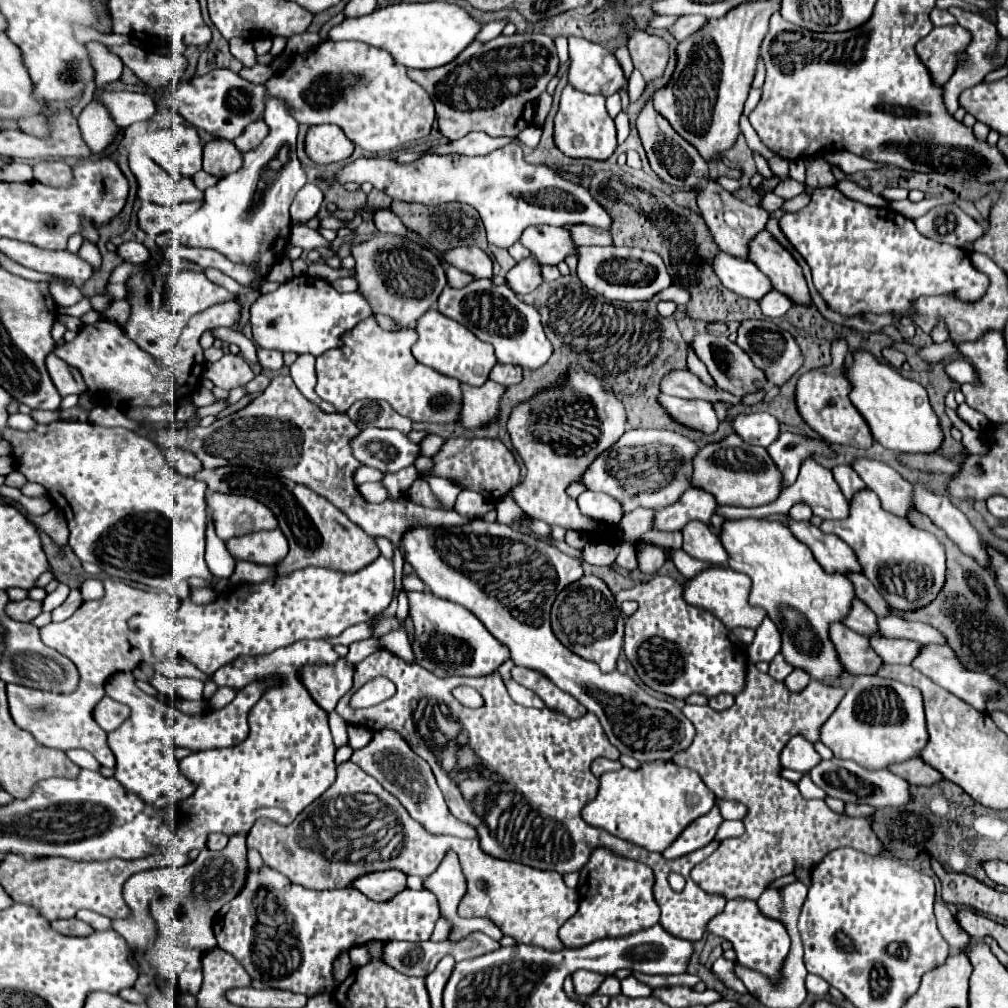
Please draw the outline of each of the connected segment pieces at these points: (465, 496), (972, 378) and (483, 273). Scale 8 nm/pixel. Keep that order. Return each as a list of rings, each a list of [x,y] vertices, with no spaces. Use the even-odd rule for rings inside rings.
[[[463,489],[455,501],[455,509],[459,515],[465,517],[485,517],[485,513],[495,509],[495,503],[485,501],[477,491]]]
[[[953,359],[951,363],[945,365],[945,371],[949,377],[953,377],[959,385],[961,383],[975,383],[977,375],[975,369],[971,367],[971,363],[967,363],[965,359]]]
[[[455,247],[443,253],[443,261],[473,275],[473,277],[493,277],[491,259],[479,247]]]

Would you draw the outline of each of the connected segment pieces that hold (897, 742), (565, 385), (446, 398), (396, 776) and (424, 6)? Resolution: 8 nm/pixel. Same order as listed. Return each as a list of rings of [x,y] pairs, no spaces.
[[[875,675],[855,677],[853,685],[847,689],[845,697],[841,699],[833,715],[825,721],[825,725],[821,725],[821,741],[833,751],[837,759],[851,759],[867,769],[885,769],[891,763],[901,763],[911,757],[919,757],[919,751],[927,743],[921,691],[917,691],[915,687],[903,685],[899,681],[883,679]]]
[[[569,367],[563,383],[547,387],[513,407],[507,431],[513,449],[527,467],[525,479],[509,491],[515,503],[527,515],[549,525],[561,525],[601,537],[601,527],[605,525],[581,515],[577,501],[567,497],[565,487],[577,483],[591,461],[625,433],[623,403],[611,391],[605,391],[603,383],[593,377],[593,373],[581,367]]]
[[[375,319],[361,321],[343,337],[343,347],[331,349],[317,357],[315,393],[333,403],[339,413],[345,413],[355,401],[361,399],[383,399],[399,415],[417,423],[455,423],[459,419],[463,399],[461,381],[417,363],[411,355],[415,341],[417,333],[413,329],[383,331]]]
[[[381,729],[375,733],[373,741],[365,747],[353,753],[353,763],[357,763],[361,769],[365,769],[371,777],[375,777],[391,795],[395,795],[401,805],[409,811],[413,819],[417,819],[427,831],[439,833],[439,835],[455,835],[463,839],[477,837],[477,831],[469,827],[469,823],[461,823],[449,809],[443,799],[443,793],[439,791],[433,771],[419,755],[413,753],[413,749],[407,745],[407,741],[401,737],[401,733],[393,729]]]
[[[443,1],[431,3],[395,3],[375,9],[371,15],[345,19],[329,31],[333,41],[363,41],[367,45],[387,49],[397,63],[413,69],[435,69],[453,61],[481,31],[481,23],[473,19],[463,7]]]

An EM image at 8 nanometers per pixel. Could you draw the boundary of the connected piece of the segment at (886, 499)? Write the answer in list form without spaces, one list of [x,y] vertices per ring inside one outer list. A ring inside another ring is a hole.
[[[855,459],[851,467],[859,473],[865,485],[877,493],[881,507],[905,517],[909,507],[913,507],[911,483],[905,481],[895,469],[877,459]]]

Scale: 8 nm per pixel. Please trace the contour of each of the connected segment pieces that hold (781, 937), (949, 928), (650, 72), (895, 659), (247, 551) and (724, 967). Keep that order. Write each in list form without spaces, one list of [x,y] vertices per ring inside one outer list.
[[[745,899],[729,901],[725,905],[723,913],[709,921],[709,933],[715,933],[715,935],[729,939],[735,953],[737,953],[737,961],[741,965],[755,969],[755,971],[761,971],[763,975],[773,977],[773,979],[779,977],[783,961],[789,953],[789,935],[787,935],[787,929],[779,921],[763,917],[761,911],[757,909],[757,903],[745,901]]]
[[[935,903],[935,917],[937,917],[941,935],[945,937],[945,941],[951,947],[951,953],[961,951],[961,947],[969,941],[969,935],[965,935],[965,931],[959,927],[959,923],[955,921],[955,917],[951,915],[951,911],[947,909],[945,903]]]
[[[631,29],[627,47],[631,53],[633,65],[643,73],[645,81],[653,81],[663,75],[669,59],[669,49],[661,37],[647,35],[645,31],[639,31],[639,29]]]
[[[871,637],[869,645],[885,663],[911,663],[921,649],[921,643],[917,641],[885,637]]]
[[[279,529],[257,531],[243,537],[233,537],[225,541],[227,551],[237,561],[251,561],[261,565],[277,565],[287,555],[287,539]]]
[[[719,957],[713,963],[712,971],[715,971],[715,975],[727,985],[727,987],[731,987],[731,989],[735,989],[737,993],[741,993],[741,995],[747,995],[748,990],[743,987],[743,983],[737,979],[737,975],[735,975],[735,971],[733,971],[733,961],[727,961],[725,957]]]

